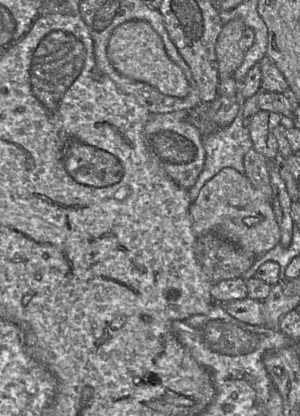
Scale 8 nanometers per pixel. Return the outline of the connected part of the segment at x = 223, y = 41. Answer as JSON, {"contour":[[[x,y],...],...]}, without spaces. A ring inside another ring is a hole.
{"contour":[[[240,18],[232,19],[224,24],[215,48],[219,80],[233,77],[242,64],[245,52],[240,49],[239,42],[245,29],[246,26]]]}

